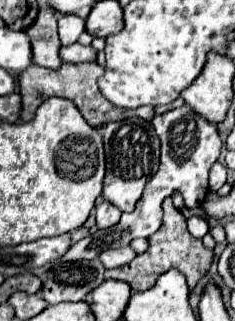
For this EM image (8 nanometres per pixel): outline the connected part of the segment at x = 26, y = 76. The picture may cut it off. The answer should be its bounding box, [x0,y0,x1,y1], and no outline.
[18,62,124,128]

